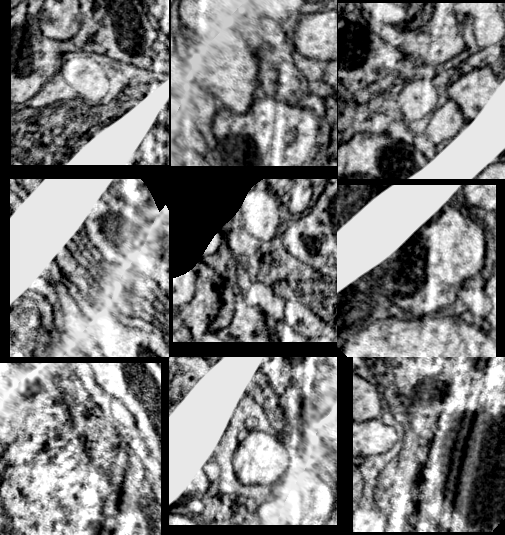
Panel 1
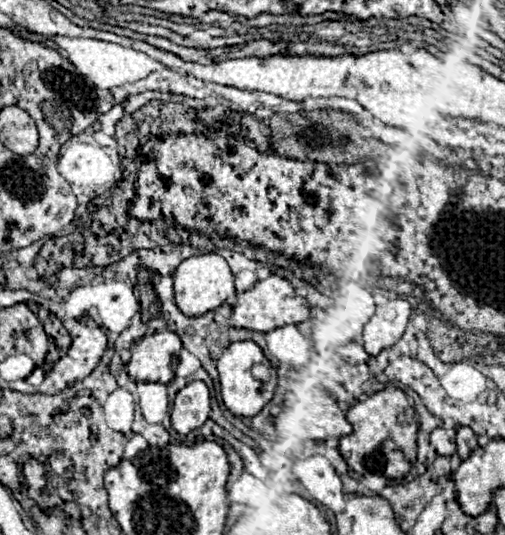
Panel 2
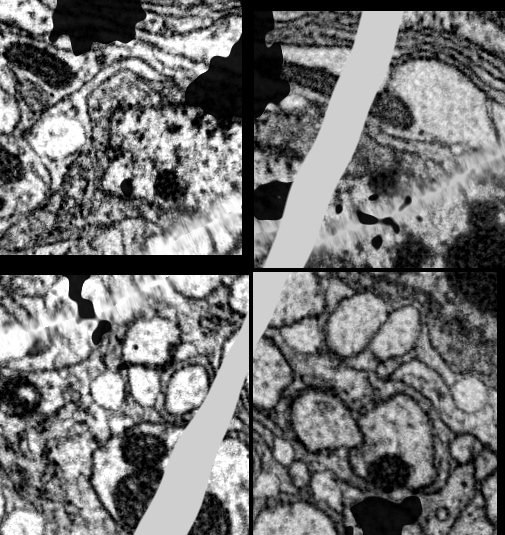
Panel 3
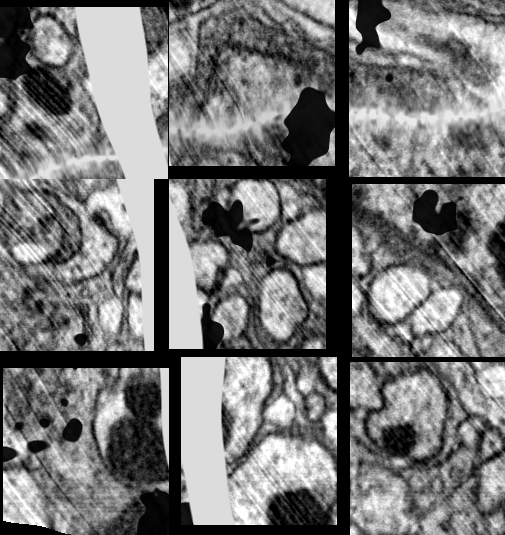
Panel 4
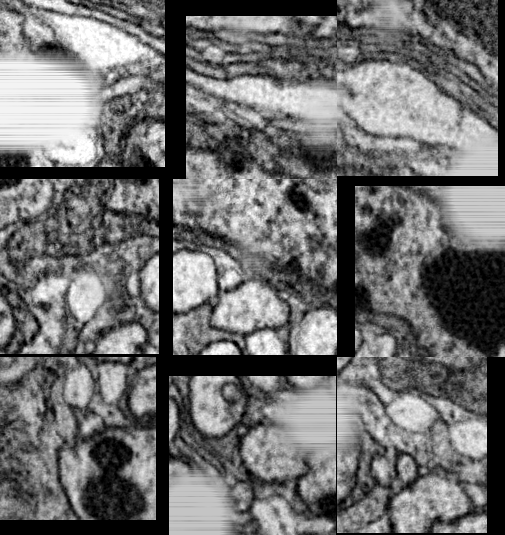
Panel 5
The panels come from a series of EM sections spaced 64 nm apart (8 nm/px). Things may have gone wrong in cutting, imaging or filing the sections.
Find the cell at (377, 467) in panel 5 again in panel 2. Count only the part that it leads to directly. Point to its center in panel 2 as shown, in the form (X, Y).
(443, 441)

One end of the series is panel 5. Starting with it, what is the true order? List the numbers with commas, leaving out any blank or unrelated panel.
5, 2, 4, 3, 1

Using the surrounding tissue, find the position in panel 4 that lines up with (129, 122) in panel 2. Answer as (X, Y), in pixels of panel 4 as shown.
(212, 29)

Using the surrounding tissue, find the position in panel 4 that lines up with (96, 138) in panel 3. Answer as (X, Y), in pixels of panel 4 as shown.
(202, 65)

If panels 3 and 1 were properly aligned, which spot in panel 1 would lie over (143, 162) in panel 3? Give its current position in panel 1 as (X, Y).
(299, 367)

